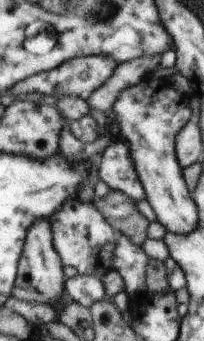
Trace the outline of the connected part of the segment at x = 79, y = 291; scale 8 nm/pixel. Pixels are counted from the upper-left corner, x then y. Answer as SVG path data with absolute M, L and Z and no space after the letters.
M78 275L67 279L67 294L70 300L93 307L96 302L109 297L105 280L98 275Z

